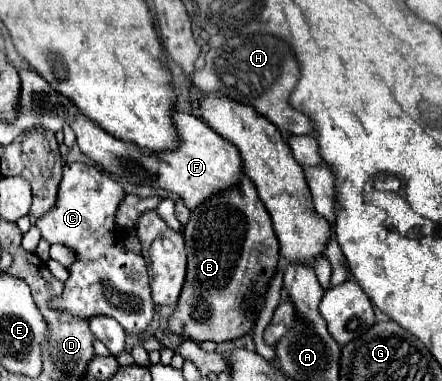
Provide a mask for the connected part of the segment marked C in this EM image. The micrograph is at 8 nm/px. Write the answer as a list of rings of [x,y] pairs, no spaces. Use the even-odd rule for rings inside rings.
[[[81,162],[65,164],[57,202],[49,214],[45,214],[35,224],[41,230],[43,240],[49,244],[69,246],[76,253],[75,261],[68,267],[69,277],[63,294],[51,304],[59,310],[83,316],[85,320],[97,314],[113,316],[125,328],[125,332],[143,332],[153,318],[153,300],[145,258],[141,254],[127,252],[123,248],[121,232],[115,228],[115,212],[123,198],[123,186],[109,174]],[[113,294],[119,294],[119,304],[111,302]]]

